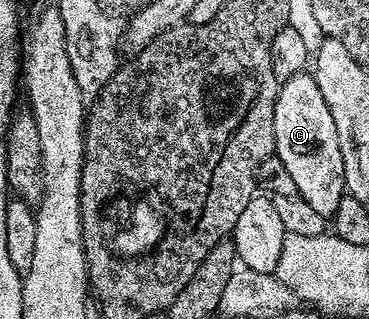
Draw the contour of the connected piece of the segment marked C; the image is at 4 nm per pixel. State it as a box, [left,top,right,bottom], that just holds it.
[273,73,347,217]

